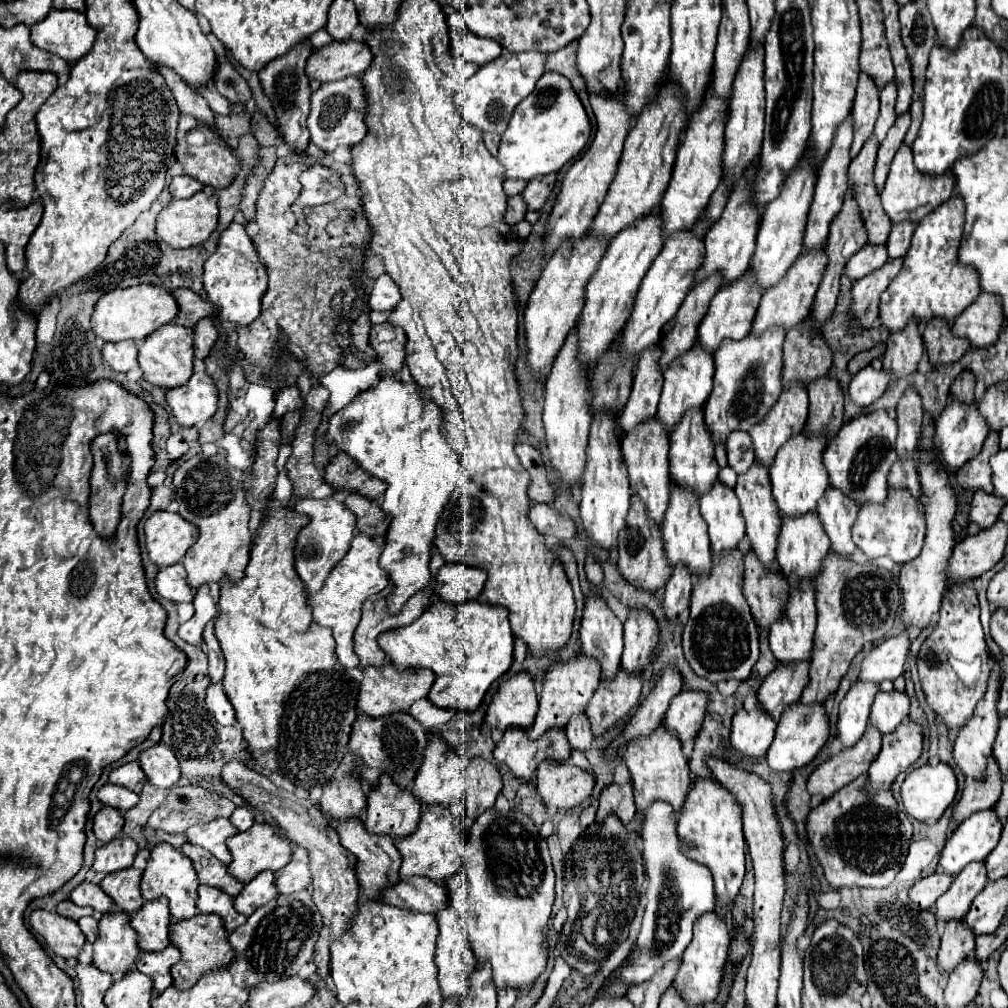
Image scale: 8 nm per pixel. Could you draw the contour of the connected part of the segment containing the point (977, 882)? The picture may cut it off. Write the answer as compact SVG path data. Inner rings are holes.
M972 863L962 869L954 879L950 889L936 901L934 917L938 921L960 921L966 917L974 897L986 887L986 867L984 863Z

